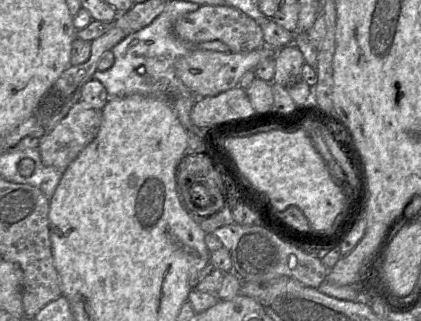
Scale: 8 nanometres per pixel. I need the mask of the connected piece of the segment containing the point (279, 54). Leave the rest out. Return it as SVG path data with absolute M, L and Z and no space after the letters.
M294 43L274 51L274 59L276 67L273 83L288 87L301 79L305 59Z

